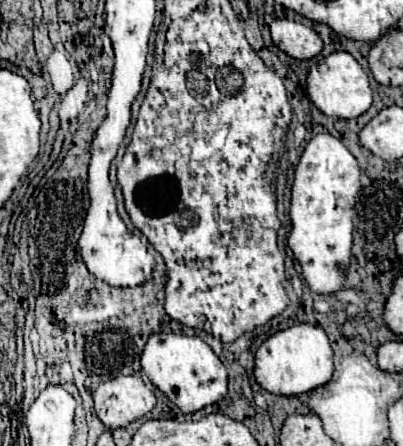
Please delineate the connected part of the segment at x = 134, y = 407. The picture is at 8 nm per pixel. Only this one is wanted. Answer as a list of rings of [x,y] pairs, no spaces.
[[[121,375],[93,391],[95,413],[109,427],[125,427],[155,407],[153,391],[137,375]]]

